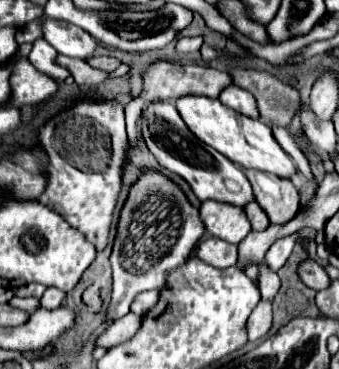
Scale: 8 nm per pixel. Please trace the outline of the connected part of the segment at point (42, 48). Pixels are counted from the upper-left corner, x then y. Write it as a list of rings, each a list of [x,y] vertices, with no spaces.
[[[38,38],[32,46],[32,52],[30,52],[30,62],[34,64],[36,70],[40,70],[42,74],[54,78],[54,80],[66,80],[70,76],[70,72],[66,68],[62,68],[60,64],[56,64],[56,50],[50,46],[50,44],[44,40],[44,38]]]

